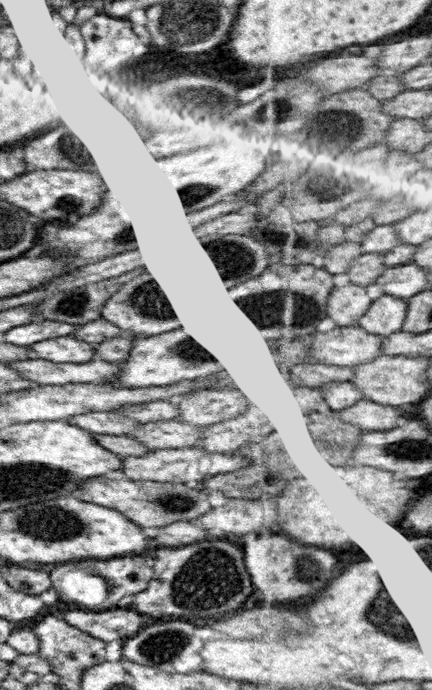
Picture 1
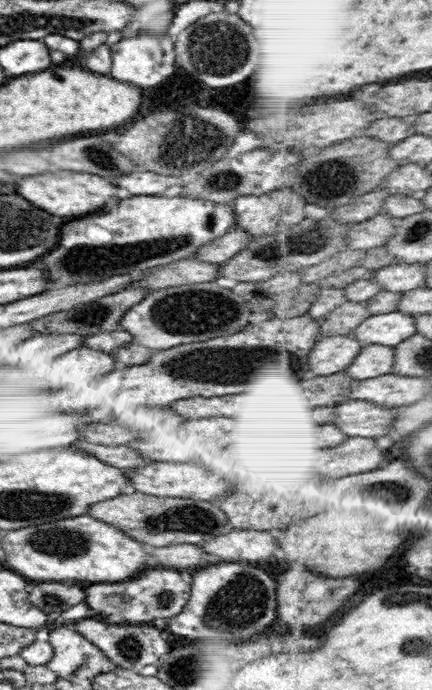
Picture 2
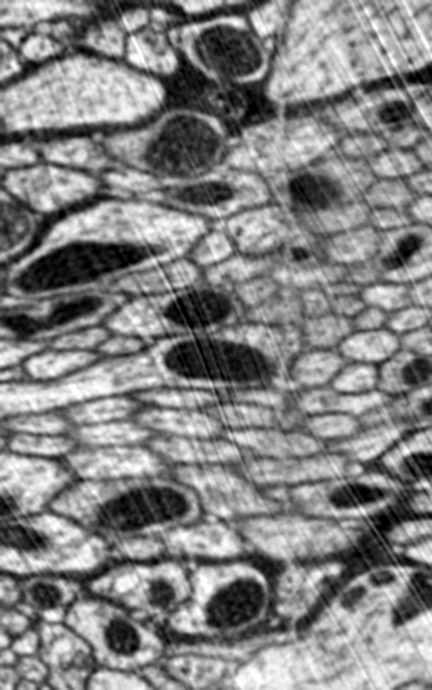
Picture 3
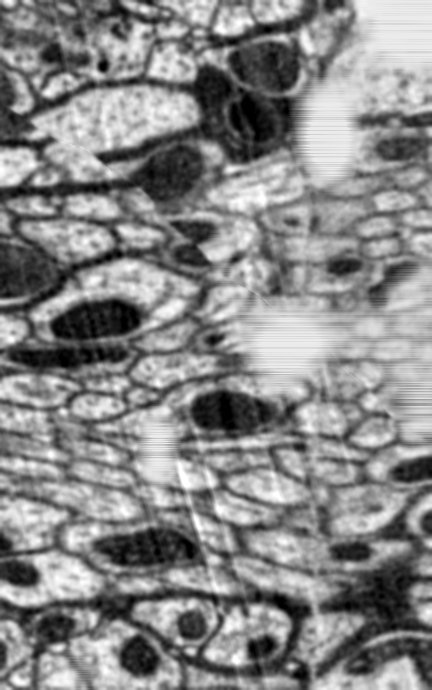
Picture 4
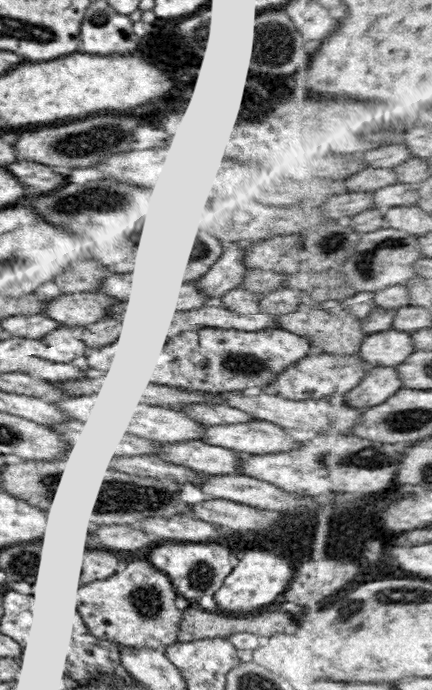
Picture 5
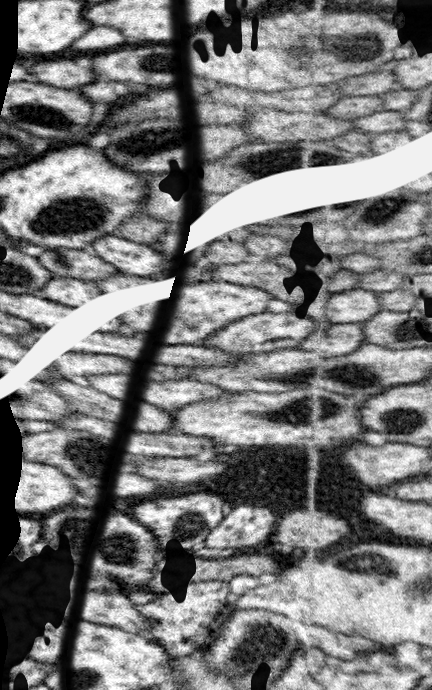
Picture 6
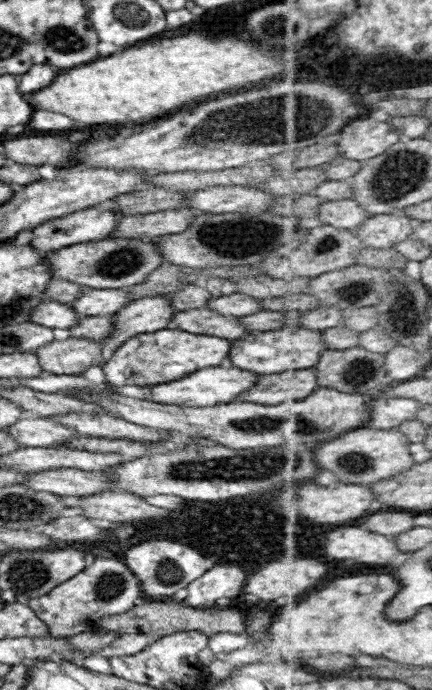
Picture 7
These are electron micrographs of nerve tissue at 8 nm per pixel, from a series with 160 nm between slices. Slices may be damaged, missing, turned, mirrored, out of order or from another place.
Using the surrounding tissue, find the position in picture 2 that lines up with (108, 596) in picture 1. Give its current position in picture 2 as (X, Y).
(136, 618)

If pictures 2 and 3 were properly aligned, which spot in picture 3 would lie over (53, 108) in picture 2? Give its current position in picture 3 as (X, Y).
(69, 100)

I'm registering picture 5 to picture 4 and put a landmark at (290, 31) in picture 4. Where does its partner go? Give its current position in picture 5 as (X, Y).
(277, 12)

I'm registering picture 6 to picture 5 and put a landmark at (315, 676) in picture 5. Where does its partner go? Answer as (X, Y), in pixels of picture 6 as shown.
(315, 631)

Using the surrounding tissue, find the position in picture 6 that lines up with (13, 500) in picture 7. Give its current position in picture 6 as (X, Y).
(67, 448)

